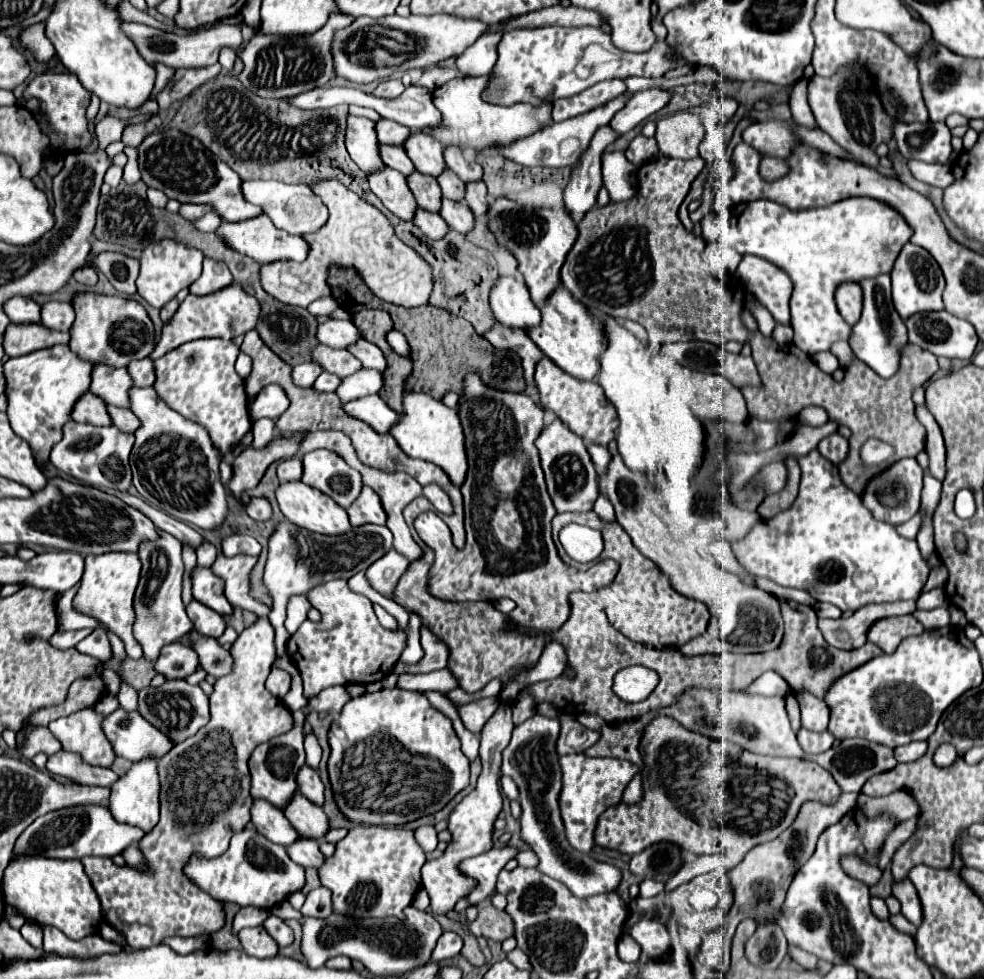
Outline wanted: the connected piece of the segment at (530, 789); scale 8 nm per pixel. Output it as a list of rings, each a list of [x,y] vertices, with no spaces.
[[[541,714],[531,716],[523,724],[515,726],[509,746],[503,750],[503,774],[513,778],[519,788],[521,814],[521,840],[537,854],[537,870],[553,880],[565,884],[573,896],[589,898],[597,894],[617,892],[621,884],[621,870],[613,864],[599,862],[585,852],[577,852],[565,838],[565,826],[561,824],[561,766],[555,750],[561,722],[557,718],[545,718]]]

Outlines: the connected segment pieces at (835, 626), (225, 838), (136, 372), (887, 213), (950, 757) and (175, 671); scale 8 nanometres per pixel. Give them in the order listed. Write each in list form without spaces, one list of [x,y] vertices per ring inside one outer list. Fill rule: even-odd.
[[[915,600],[889,602],[889,604],[869,604],[869,606],[863,606],[861,610],[857,610],[851,618],[839,618],[839,620],[819,618],[818,627],[825,636],[825,640],[829,644],[833,644],[835,648],[843,648],[843,650],[859,648],[865,642],[867,628],[879,618],[877,608],[885,608],[885,618],[887,618],[887,608],[897,608],[897,616],[911,614],[915,610]]]
[[[259,618],[253,626],[245,628],[239,638],[231,646],[233,656],[233,670],[217,678],[213,684],[213,694],[209,696],[211,704],[211,720],[189,740],[177,744],[159,758],[159,776],[161,776],[161,820],[159,824],[141,840],[141,852],[147,856],[151,872],[139,874],[131,866],[117,866],[111,858],[99,858],[99,856],[87,856],[83,860],[85,874],[89,876],[99,900],[101,900],[101,912],[103,918],[125,936],[125,942],[131,948],[149,948],[161,944],[167,936],[203,936],[211,934],[225,924],[223,904],[213,900],[207,892],[191,884],[183,876],[183,866],[187,864],[191,854],[201,856],[221,856],[229,840],[235,832],[243,830],[249,818],[249,808],[253,804],[253,798],[249,794],[249,768],[247,760],[249,754],[255,750],[255,746],[271,740],[273,736],[279,736],[293,728],[293,716],[289,708],[279,700],[273,698],[271,692],[265,688],[265,680],[269,676],[271,662],[275,660],[275,642],[273,642],[273,626],[267,618]]]
[[[151,358],[131,360],[127,366],[127,372],[135,386],[153,386],[153,382],[155,382],[155,370],[153,370]]]
[[[845,198],[831,206],[809,208],[809,210],[789,210],[773,200],[755,200],[743,206],[741,214],[735,222],[735,250],[739,254],[753,254],[773,262],[783,268],[793,280],[793,296],[791,296],[791,328],[795,330],[793,344],[801,348],[805,354],[813,356],[817,352],[829,350],[829,346],[837,340],[847,340],[851,334],[849,324],[841,318],[833,292],[841,282],[859,282],[861,278],[871,278],[879,274],[889,274],[895,258],[901,248],[909,242],[913,230],[905,222],[895,208],[889,204],[871,200],[871,198]]]
[[[941,744],[935,752],[933,762],[939,764],[939,768],[943,768],[943,766],[951,766],[955,762],[955,758],[957,758],[957,750],[951,744]]]
[[[169,644],[161,648],[157,662],[153,664],[157,674],[163,674],[167,680],[185,678],[197,670],[197,654],[187,644]]]

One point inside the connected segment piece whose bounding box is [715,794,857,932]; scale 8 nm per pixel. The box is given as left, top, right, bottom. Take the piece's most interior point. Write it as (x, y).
(759, 882)

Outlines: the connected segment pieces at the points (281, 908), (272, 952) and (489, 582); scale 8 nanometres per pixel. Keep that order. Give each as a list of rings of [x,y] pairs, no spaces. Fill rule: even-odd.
[[[287,900],[273,906],[273,908],[271,908],[271,912],[273,912],[275,916],[279,916],[281,920],[291,920],[291,918],[301,920],[301,918],[303,918],[303,916],[301,916],[301,912],[299,912],[299,910],[295,910]]]
[[[257,926],[257,928],[243,928],[239,934],[239,940],[241,940],[241,946],[243,950],[249,954],[249,956],[255,956],[255,958],[271,958],[271,956],[277,956],[277,942],[265,932],[263,926]]]
[[[467,372],[465,376],[463,376],[463,384],[465,384],[465,388],[463,388],[463,392],[459,394],[459,420],[461,420],[461,426],[463,426],[463,432],[465,432],[465,450],[467,450],[467,462],[469,462],[469,470],[467,470],[467,478],[465,478],[465,484],[463,484],[463,498],[465,498],[465,520],[467,520],[467,544],[465,544],[465,548],[463,550],[457,550],[455,546],[453,546],[453,542],[451,542],[451,530],[445,526],[445,522],[435,514],[435,512],[423,512],[417,520],[415,520],[415,530],[417,530],[417,534],[419,534],[419,538],[435,552],[435,560],[433,560],[433,566],[429,568],[429,576],[427,576],[427,588],[429,588],[429,594],[433,594],[433,596],[437,596],[437,598],[441,598],[441,600],[445,600],[445,602],[467,602],[467,600],[487,600],[487,602],[495,602],[495,600],[499,600],[499,598],[511,598],[511,600],[515,600],[516,602],[516,615],[514,617],[510,617],[510,620],[518,627],[519,632],[521,634],[529,634],[529,636],[539,636],[539,634],[551,634],[551,632],[555,632],[557,628],[561,628],[561,624],[569,618],[569,612],[571,612],[571,604],[569,604],[569,594],[571,592],[575,592],[575,590],[583,590],[583,592],[591,592],[591,590],[597,590],[597,588],[601,588],[601,586],[607,586],[613,578],[615,578],[615,574],[617,574],[617,562],[615,560],[601,560],[601,562],[597,562],[597,564],[593,564],[589,570],[585,570],[585,572],[581,572],[581,570],[577,570],[577,568],[573,568],[573,566],[567,566],[561,558],[559,558],[559,554],[557,554],[557,546],[555,546],[555,542],[553,542],[553,538],[551,538],[551,520],[553,520],[553,516],[557,514],[555,512],[555,508],[553,508],[553,502],[551,502],[551,498],[549,498],[549,494],[547,494],[547,486],[545,486],[545,478],[543,478],[543,470],[541,470],[541,464],[539,464],[539,454],[537,454],[537,448],[535,448],[535,438],[539,436],[539,432],[541,432],[541,426],[543,426],[543,410],[541,410],[541,406],[539,404],[535,404],[529,396],[525,396],[523,392],[519,392],[519,394],[511,394],[511,392],[501,392],[501,390],[493,390],[493,388],[485,388],[485,384],[481,382],[481,378],[477,376],[477,372]],[[493,472],[515,472],[517,474],[517,480],[513,480],[513,486],[505,486],[505,484],[499,484],[499,482],[483,482],[483,478],[487,478],[487,474],[489,474],[489,478],[491,478],[491,474]]]

